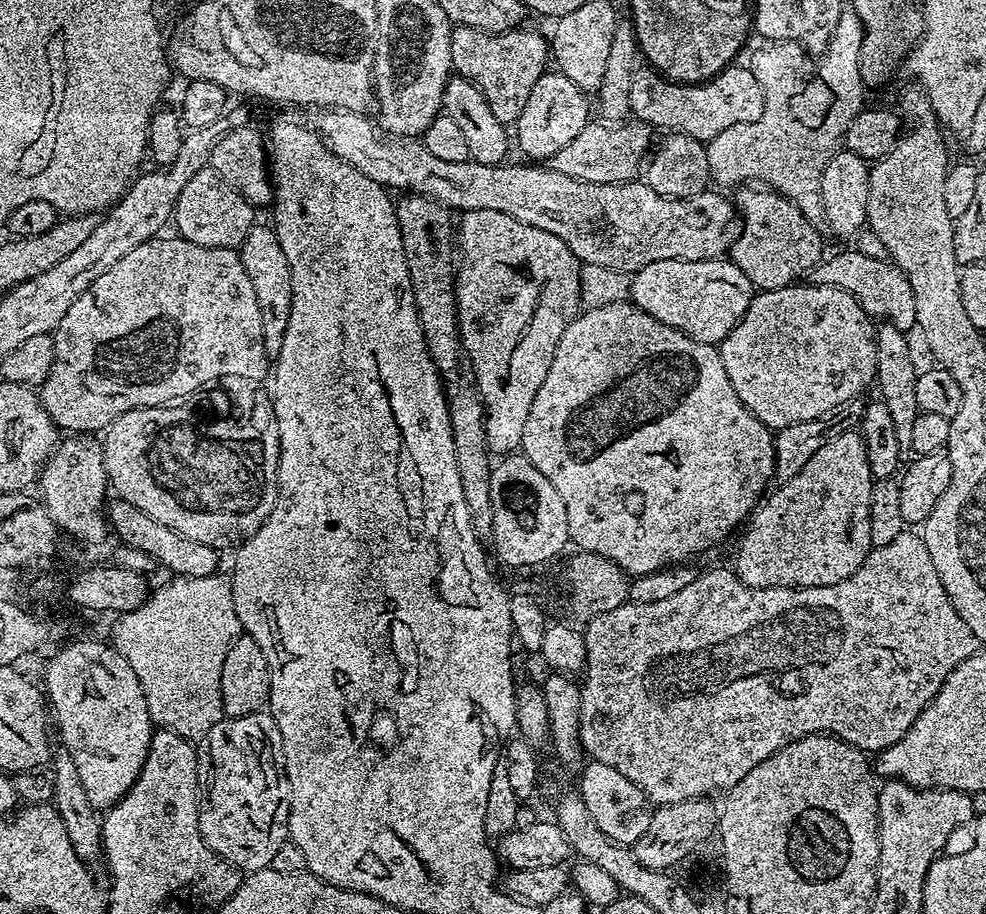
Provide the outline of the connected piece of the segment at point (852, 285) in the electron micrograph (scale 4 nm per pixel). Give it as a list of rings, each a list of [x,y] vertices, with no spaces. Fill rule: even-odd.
[[[859,250],[836,252],[832,257],[830,256],[821,259],[820,263],[812,269],[810,276],[815,283],[829,284],[831,280],[837,280],[838,287],[846,289],[862,306],[862,310],[866,310],[868,316],[891,321],[903,330],[916,328],[914,290],[907,272],[903,272],[897,264],[887,259],[871,256]]]

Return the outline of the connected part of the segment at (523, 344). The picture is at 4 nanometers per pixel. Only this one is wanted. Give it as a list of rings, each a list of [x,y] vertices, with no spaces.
[[[470,210],[463,213],[458,220],[458,267],[456,273],[456,318],[460,326],[460,342],[466,346],[466,360],[472,363],[471,371],[474,373],[474,383],[476,389],[479,390],[480,396],[484,399],[484,421],[486,422],[486,438],[488,439],[488,447],[496,454],[512,454],[520,448],[522,442],[522,430],[526,430],[526,418],[530,418],[530,406],[534,406],[534,394],[538,394],[538,386],[542,386],[542,382],[546,379],[546,373],[550,371],[550,362],[554,362],[554,350],[558,350],[558,342],[562,338],[562,334],[566,330],[566,326],[571,320],[575,320],[582,311],[580,303],[580,265],[581,261],[576,259],[576,255],[566,246],[566,242],[562,242],[562,238],[558,238],[554,234],[550,234],[546,230],[538,230],[534,226],[526,226],[526,222],[518,222],[518,218],[510,218],[510,214],[498,214],[498,210]]]

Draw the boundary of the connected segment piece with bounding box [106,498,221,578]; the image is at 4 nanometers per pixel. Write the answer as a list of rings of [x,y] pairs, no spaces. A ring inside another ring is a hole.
[[[113,499],[107,509],[106,516],[110,528],[116,531],[117,541],[123,542],[129,548],[142,550],[142,554],[150,554],[150,558],[156,560],[161,569],[169,568],[169,573],[190,578],[202,578],[203,576],[215,576],[220,564],[221,553],[215,548],[206,546],[206,542],[194,542],[186,538],[186,534],[178,534],[178,530],[170,530],[170,526],[162,526],[162,522],[150,518],[150,514],[142,514],[133,504],[127,504],[125,500]]]

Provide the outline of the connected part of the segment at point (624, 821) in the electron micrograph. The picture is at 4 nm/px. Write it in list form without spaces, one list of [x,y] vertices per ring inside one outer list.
[[[597,760],[588,762],[580,776],[578,791],[590,814],[598,818],[598,826],[602,826],[602,830],[606,830],[610,838],[614,838],[619,844],[631,846],[638,838],[642,838],[642,834],[646,834],[654,805],[634,781],[626,778],[626,774],[614,770],[614,766],[606,766]]]

